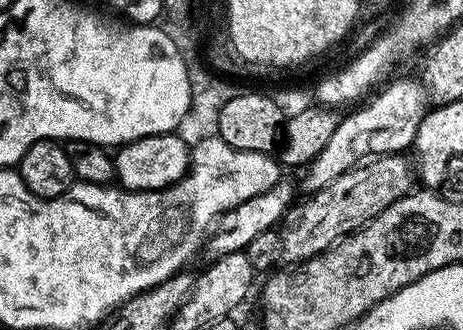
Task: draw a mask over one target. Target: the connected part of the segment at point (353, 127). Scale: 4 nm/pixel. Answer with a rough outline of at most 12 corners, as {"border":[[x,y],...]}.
{"border":[[397,80],[341,116],[304,169],[306,193],[374,156],[414,147],[427,111]]}

